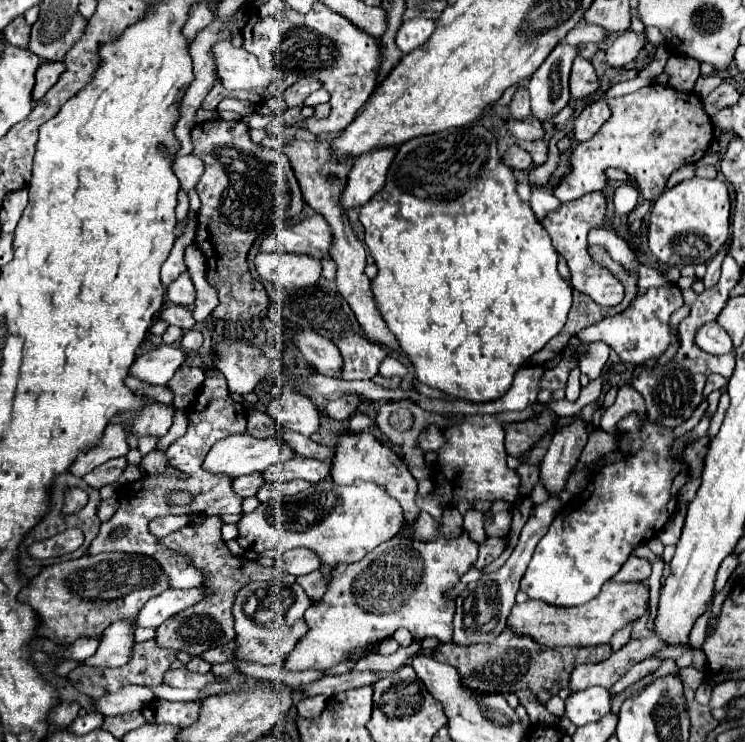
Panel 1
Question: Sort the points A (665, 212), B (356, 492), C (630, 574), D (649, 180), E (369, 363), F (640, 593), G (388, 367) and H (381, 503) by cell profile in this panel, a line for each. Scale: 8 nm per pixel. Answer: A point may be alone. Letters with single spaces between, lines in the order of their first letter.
A
B H
C
D
E
F
G

